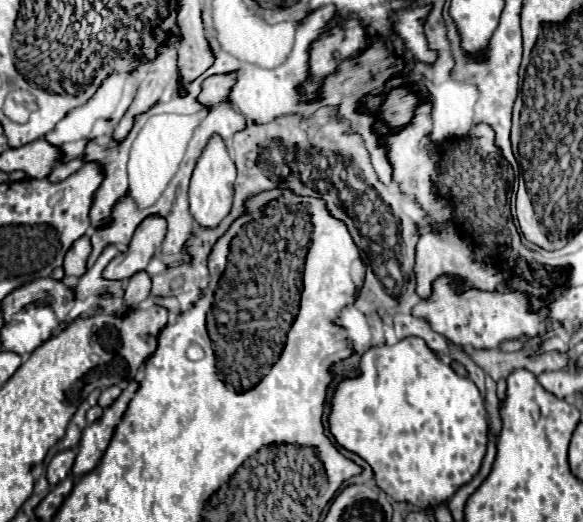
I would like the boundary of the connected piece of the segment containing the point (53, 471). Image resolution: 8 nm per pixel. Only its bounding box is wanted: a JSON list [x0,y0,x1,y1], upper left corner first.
[47,450,75,486]

